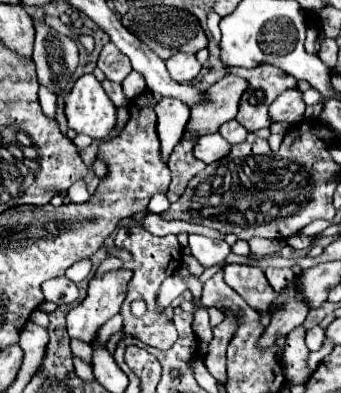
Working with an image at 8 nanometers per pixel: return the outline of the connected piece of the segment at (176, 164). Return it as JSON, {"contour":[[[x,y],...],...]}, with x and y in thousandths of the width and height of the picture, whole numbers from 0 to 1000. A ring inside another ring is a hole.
{"contour":[[[537,351],[507,377],[507,392],[496,397],[496,427],[501,427],[501,473],[496,473],[496,483],[513,489],[513,494],[537,494],[554,458],[572,453],[607,422],[601,412],[589,412],[566,397],[566,372],[572,372],[572,356]]]}

